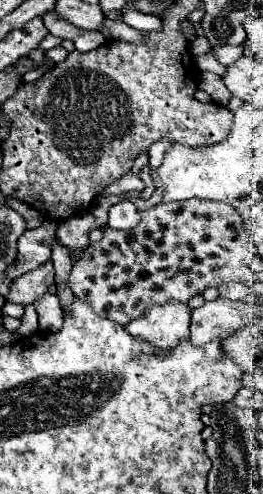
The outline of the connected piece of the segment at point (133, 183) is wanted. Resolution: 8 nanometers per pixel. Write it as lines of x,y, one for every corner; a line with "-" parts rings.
128,173
116,182
110,184
102,192
101,196
117,195
131,190
142,191
145,185
143,181
133,173

